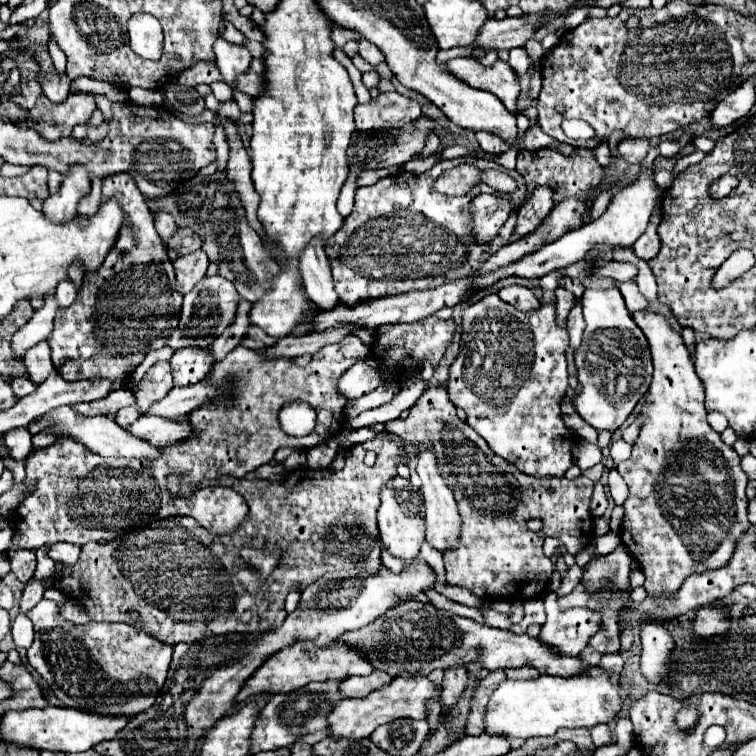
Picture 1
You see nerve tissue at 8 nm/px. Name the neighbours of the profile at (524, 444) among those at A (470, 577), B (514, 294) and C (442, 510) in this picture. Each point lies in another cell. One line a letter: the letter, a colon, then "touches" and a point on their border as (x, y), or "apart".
A: touches (530, 475)
B: touches (515, 306)
C: apart

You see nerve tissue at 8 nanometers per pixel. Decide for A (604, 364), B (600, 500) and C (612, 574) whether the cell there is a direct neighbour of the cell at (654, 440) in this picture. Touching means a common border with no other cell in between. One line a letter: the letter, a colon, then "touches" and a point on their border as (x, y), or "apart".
A: touches (649, 349)
B: apart
C: touches (627, 550)

